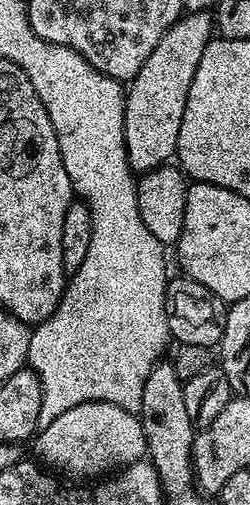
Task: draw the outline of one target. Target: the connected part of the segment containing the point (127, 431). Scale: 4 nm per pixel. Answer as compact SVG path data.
M97 400L74 406L66 410L66 414L58 414L50 426L37 431L35 444L36 452L41 456L39 459L49 469L57 468L68 476L96 476L92 478L100 478L113 470L134 464L146 452L144 425L139 415L135 411L119 408L116 404Z

